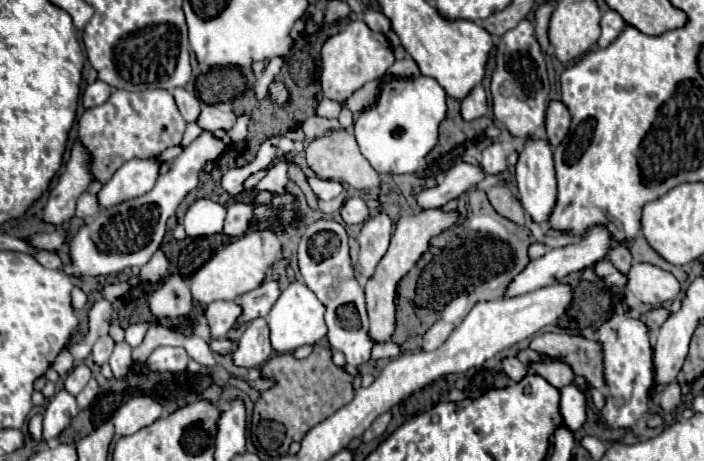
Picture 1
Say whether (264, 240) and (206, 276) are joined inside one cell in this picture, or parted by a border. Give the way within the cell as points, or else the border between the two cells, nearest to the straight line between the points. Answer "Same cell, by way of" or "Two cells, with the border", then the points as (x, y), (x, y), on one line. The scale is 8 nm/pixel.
Same cell, by way of (263, 262)

